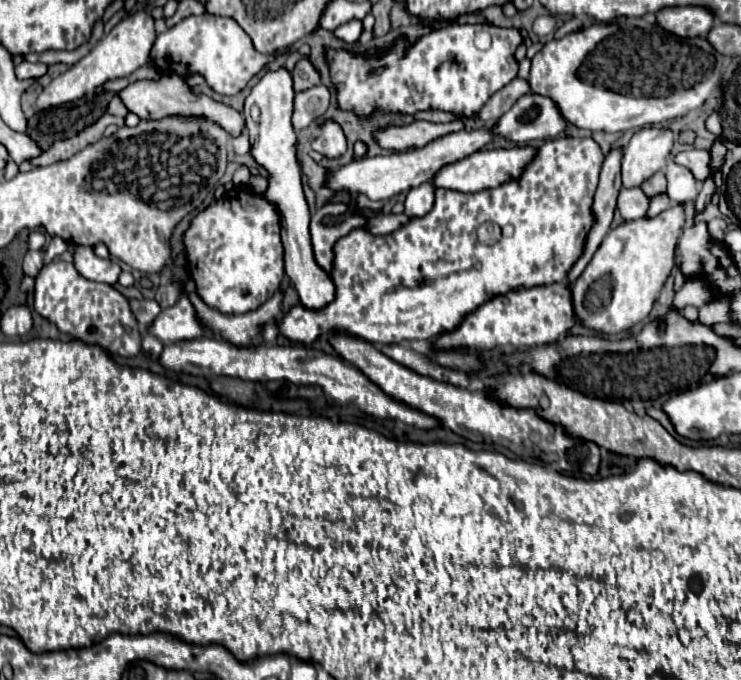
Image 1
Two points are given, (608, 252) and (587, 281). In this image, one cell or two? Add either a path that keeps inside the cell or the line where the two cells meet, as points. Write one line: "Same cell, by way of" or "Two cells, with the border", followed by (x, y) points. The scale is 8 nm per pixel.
Same cell, by way of (597, 269)

